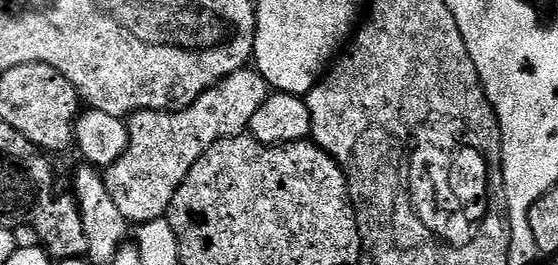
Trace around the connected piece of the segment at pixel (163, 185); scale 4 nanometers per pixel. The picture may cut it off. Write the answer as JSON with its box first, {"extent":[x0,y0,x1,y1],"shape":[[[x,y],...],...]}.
{"extent":[113,68,271,226],"shape":[[[244,68],[221,80],[216,88],[209,88],[190,108],[181,112],[137,112],[136,115],[128,117],[129,152],[131,157],[133,156],[134,164],[133,192],[113,192],[115,206],[119,206],[119,214],[123,214],[123,218],[133,226],[162,219],[172,209],[175,194],[189,177],[189,171],[218,141],[242,135],[248,129],[251,118],[270,94],[271,89],[260,72],[253,68]]]}

